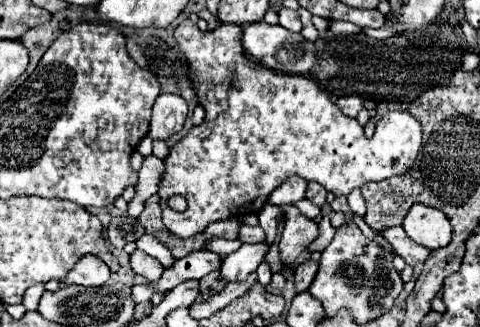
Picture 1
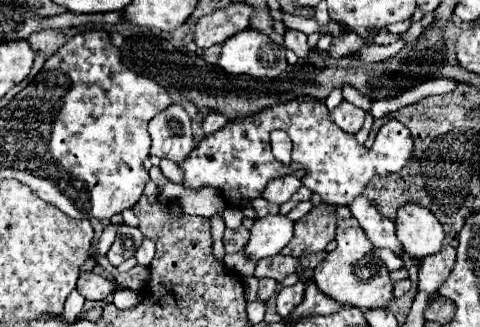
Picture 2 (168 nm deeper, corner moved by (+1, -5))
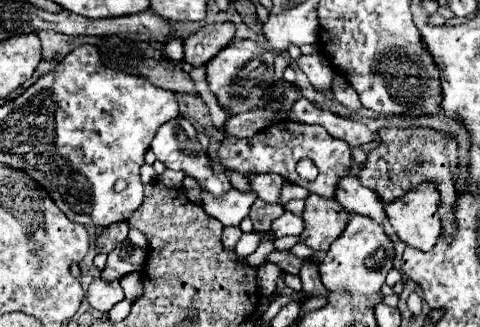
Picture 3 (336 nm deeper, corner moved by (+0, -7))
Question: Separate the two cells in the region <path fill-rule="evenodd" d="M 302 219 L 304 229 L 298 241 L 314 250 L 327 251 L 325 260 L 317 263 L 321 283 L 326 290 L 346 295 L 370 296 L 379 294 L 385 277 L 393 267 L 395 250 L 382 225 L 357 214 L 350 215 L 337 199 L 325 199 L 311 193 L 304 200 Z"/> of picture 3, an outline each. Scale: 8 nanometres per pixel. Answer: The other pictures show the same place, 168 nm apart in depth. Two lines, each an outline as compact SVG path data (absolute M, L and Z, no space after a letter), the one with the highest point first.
M313 193L304 200L304 204L304 229L298 241L314 252L328 251L333 241L337 241L345 231L350 213L338 204L337 199L325 199Z
M352 214L345 225L345 231L333 241L325 260L317 263L321 283L326 290L346 295L370 296L379 294L385 285L385 277L393 267L394 244L384 232L382 225L365 216Z

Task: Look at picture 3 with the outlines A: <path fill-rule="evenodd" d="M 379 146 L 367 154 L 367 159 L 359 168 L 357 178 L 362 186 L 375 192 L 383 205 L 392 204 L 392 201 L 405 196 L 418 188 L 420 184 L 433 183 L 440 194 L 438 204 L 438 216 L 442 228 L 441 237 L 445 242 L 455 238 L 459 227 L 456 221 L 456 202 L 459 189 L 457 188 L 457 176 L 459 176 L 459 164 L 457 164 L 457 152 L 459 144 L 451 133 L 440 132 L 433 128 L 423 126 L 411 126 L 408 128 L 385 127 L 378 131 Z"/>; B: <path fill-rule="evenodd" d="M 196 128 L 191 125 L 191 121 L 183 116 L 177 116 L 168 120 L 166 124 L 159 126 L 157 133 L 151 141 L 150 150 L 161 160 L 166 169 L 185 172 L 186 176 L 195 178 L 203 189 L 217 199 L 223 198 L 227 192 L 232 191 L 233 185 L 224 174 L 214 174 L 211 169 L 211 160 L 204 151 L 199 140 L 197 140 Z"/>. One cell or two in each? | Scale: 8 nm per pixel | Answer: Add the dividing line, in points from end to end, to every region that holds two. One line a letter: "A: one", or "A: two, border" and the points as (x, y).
A: one
B: one

